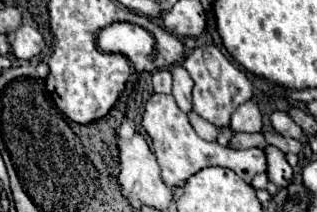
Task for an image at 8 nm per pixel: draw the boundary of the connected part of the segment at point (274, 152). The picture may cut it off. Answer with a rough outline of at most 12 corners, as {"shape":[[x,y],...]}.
{"shape":[[267,145],[269,181],[287,187],[293,169],[273,145]]}

